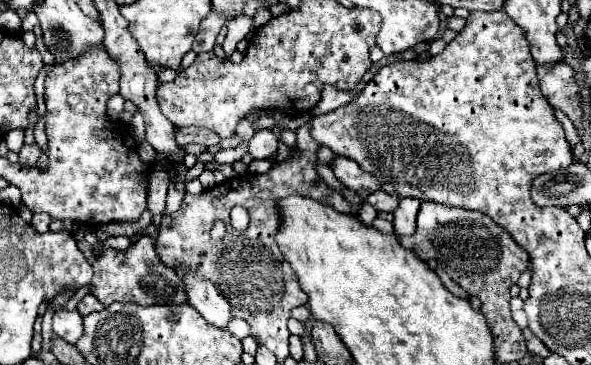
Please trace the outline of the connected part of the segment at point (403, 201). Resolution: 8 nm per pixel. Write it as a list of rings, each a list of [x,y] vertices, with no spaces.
[[[399,198],[399,206],[393,212],[395,220],[395,234],[413,234],[415,232],[415,218],[417,218],[417,210],[419,210],[419,200],[417,198]]]

